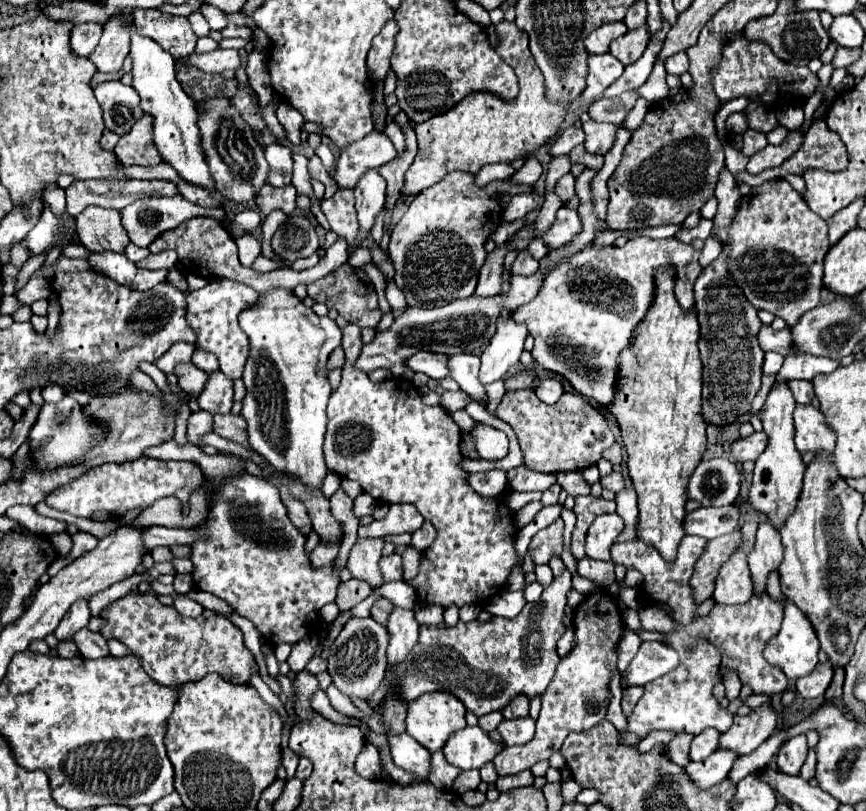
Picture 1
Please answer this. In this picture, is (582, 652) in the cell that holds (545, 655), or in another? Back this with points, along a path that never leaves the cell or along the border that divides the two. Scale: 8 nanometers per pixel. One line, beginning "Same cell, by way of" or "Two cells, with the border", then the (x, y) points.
Two cells, with the border (541, 696), (546, 691), (546, 688), (549, 688), (550, 682), (554, 679), (554, 674), (556, 673), (556, 668), (560, 663), (561, 657)

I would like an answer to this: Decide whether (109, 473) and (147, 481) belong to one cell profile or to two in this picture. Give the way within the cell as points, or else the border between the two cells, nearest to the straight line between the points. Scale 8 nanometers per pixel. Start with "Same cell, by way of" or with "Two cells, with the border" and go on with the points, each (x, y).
Same cell, by way of (129, 482)

